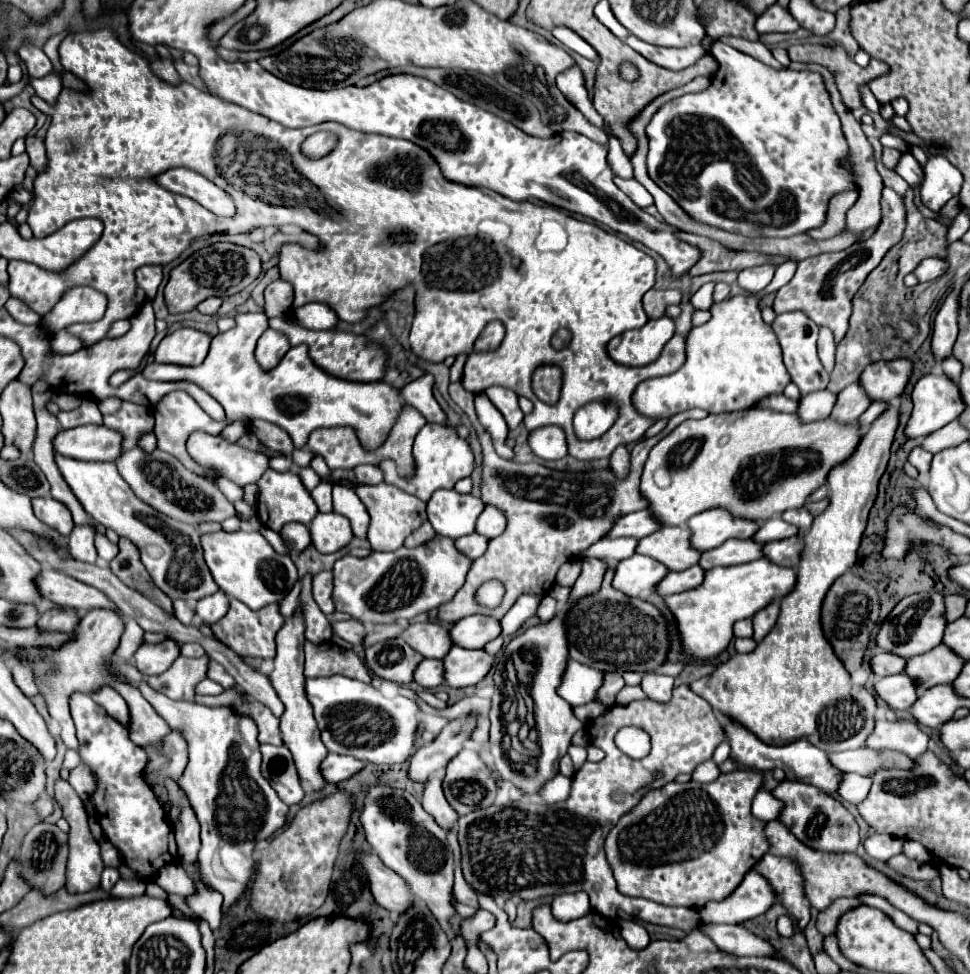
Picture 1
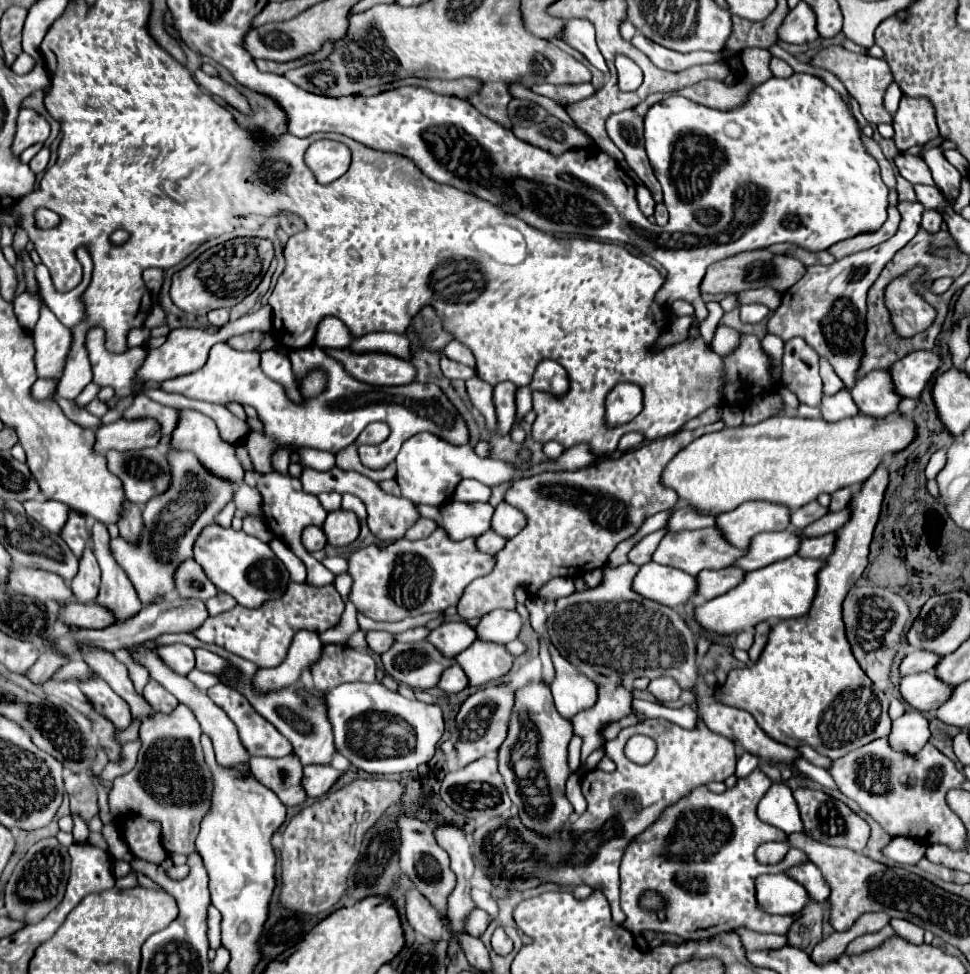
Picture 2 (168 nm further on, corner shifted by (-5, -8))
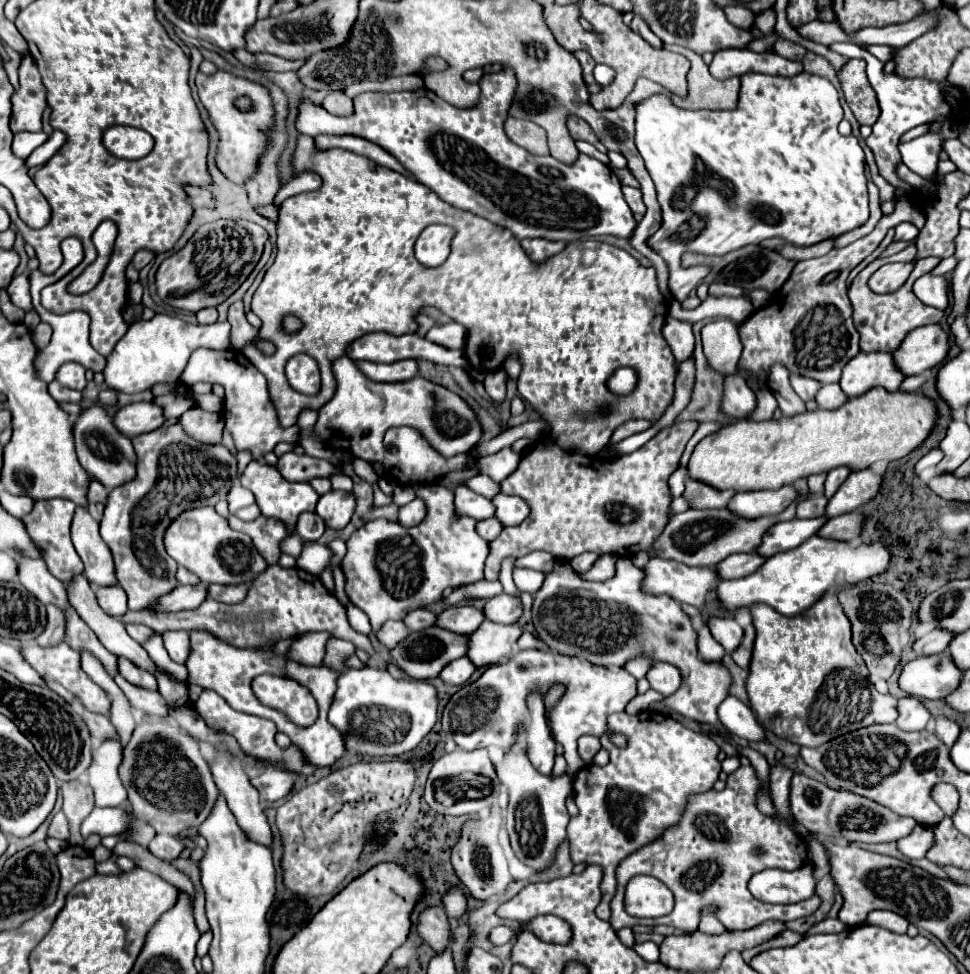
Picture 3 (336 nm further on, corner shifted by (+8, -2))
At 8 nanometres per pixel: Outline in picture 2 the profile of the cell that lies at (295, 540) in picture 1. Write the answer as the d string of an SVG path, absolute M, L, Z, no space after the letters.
M315 525L307 527L307 529L303 531L303 545L305 545L305 549L307 549L309 553L323 549L323 547L327 545L327 537L325 537L323 529L321 529L321 527L315 527Z

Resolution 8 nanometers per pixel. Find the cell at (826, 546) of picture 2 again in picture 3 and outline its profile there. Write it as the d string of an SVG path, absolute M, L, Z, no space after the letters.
M854 511L840 515L840 517L832 517L820 527L820 531L816 535L828 537L834 541L850 541L850 539L856 539L860 535L862 521L864 521L862 513L854 513Z

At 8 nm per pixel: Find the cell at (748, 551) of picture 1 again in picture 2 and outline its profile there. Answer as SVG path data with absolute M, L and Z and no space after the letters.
M787 529L781 533L761 533L753 537L753 543L749 545L749 555L745 555L745 559L739 559L735 565L745 571L755 571L775 561L783 561L797 553L803 539L805 535L795 529Z

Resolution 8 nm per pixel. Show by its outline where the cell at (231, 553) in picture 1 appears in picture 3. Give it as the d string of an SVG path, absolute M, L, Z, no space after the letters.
M200 507L184 511L164 535L166 551L178 565L186 567L194 575L200 577L202 583L218 583L218 585L242 585L252 583L268 563L260 557L258 549L252 545L252 539L244 533L230 529L228 521L220 517L214 507Z

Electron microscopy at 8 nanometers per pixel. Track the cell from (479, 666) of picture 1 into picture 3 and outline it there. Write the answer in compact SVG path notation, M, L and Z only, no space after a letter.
M482 621L482 625L468 635L468 659L476 667L486 667L498 663L502 655L508 655L522 629L514 625L498 625L492 621Z

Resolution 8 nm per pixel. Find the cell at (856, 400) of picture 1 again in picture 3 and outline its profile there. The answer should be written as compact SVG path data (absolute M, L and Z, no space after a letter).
M858 353L844 367L840 387L848 397L860 397L872 387L898 391L904 375L894 367L892 353Z

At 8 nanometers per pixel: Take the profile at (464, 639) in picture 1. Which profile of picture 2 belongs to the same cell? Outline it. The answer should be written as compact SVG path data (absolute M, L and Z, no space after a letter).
M495 609L487 615L483 615L475 629L481 639L489 639L495 643L509 643L509 641L517 639L521 625L523 625L523 621L517 611Z

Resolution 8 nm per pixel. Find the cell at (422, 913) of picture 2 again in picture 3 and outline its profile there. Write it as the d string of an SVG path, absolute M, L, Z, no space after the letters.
M426 907L418 917L416 931L434 951L442 951L452 941L452 925L440 907Z

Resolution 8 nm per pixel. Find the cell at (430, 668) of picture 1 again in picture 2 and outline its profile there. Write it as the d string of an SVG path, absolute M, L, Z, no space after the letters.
M455 663L455 667L449 667L449 671L445 671L445 675L441 677L441 683L437 687L441 687L447 693L459 693L469 685L469 679L465 675L465 671Z

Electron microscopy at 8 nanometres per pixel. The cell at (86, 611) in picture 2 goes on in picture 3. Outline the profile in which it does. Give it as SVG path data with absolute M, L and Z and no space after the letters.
M120 585L96 589L96 599L98 599L98 605L104 609L104 613L108 613L112 617L122 617L128 611L126 593Z

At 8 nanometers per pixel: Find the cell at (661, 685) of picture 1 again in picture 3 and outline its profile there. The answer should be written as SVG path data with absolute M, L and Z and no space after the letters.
M654 663L646 673L650 687L662 695L672 695L680 687L680 671L670 663Z

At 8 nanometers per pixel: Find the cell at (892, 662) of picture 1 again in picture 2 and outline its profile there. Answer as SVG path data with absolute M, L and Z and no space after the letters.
M915 649L915 651L911 651L911 653L903 659L899 671L901 671L901 675L921 673L921 671L933 671L935 665L939 663L939 659L941 659L941 657L939 657L937 653L933 653L933 651Z

